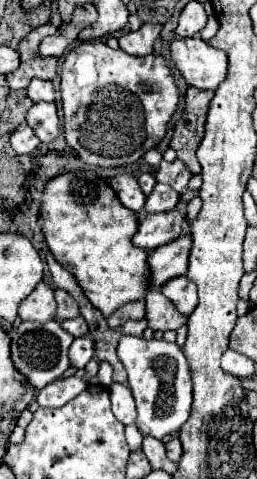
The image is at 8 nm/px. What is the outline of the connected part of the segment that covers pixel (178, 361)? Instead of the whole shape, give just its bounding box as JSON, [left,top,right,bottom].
[119,337,191,439]

